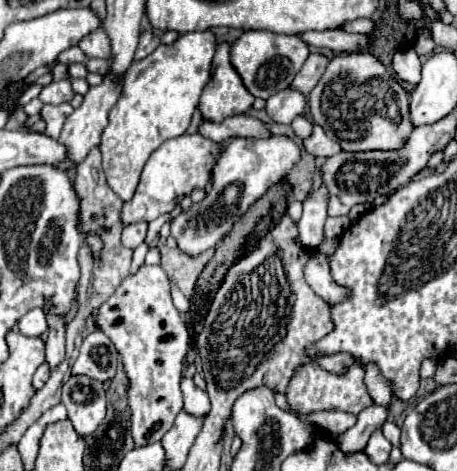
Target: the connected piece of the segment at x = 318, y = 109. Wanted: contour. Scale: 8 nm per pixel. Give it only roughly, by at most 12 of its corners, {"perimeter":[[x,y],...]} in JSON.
{"perimeter":[[338,54],[308,96],[346,152],[410,136],[408,92],[372,54]]}

